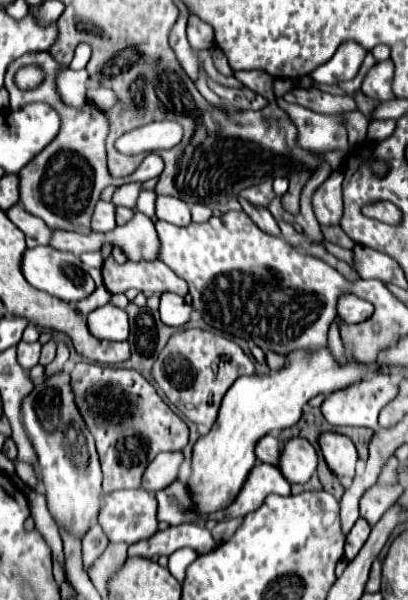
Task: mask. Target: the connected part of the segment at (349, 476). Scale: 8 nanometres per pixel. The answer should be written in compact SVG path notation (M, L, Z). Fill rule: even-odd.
M322 434L320 448L328 468L342 480L354 480L358 452L350 438L340 434Z

